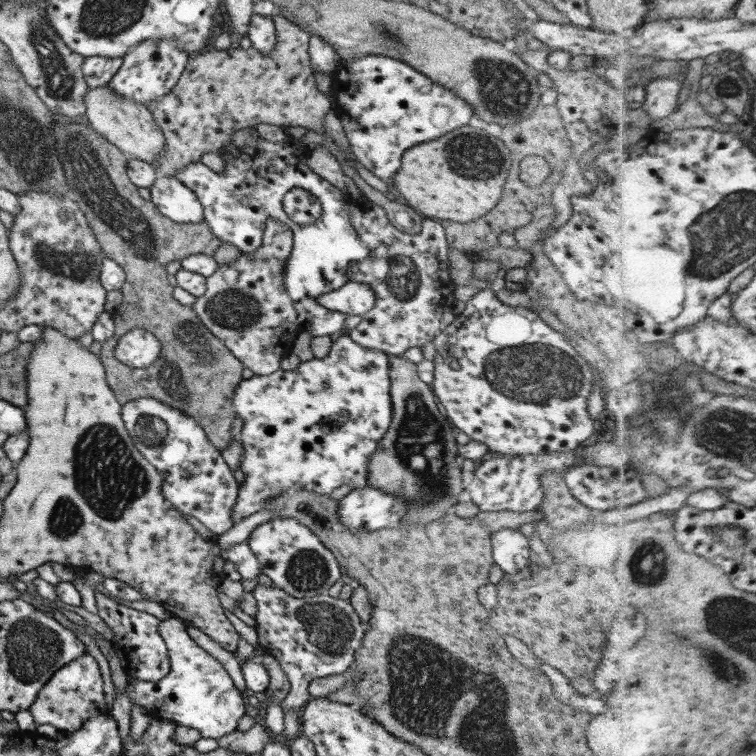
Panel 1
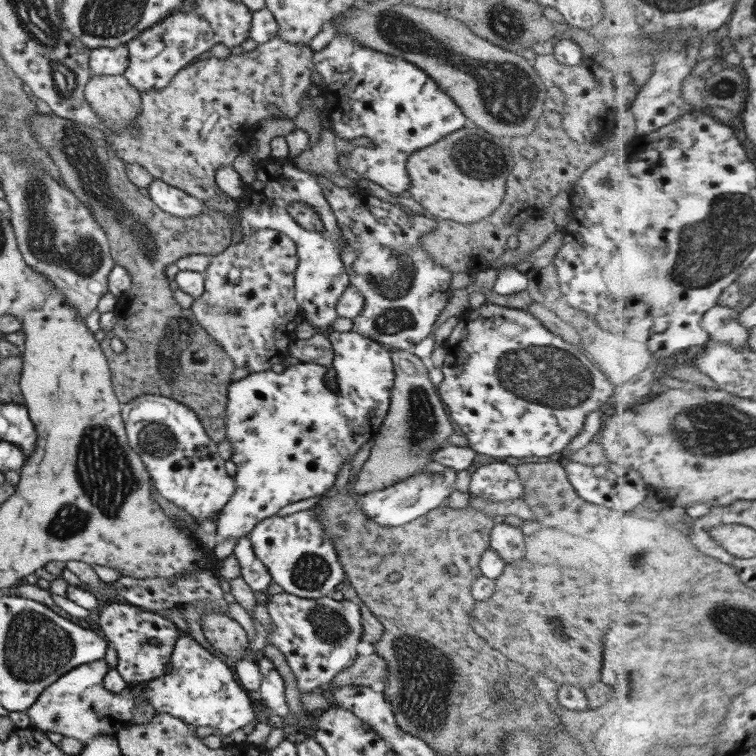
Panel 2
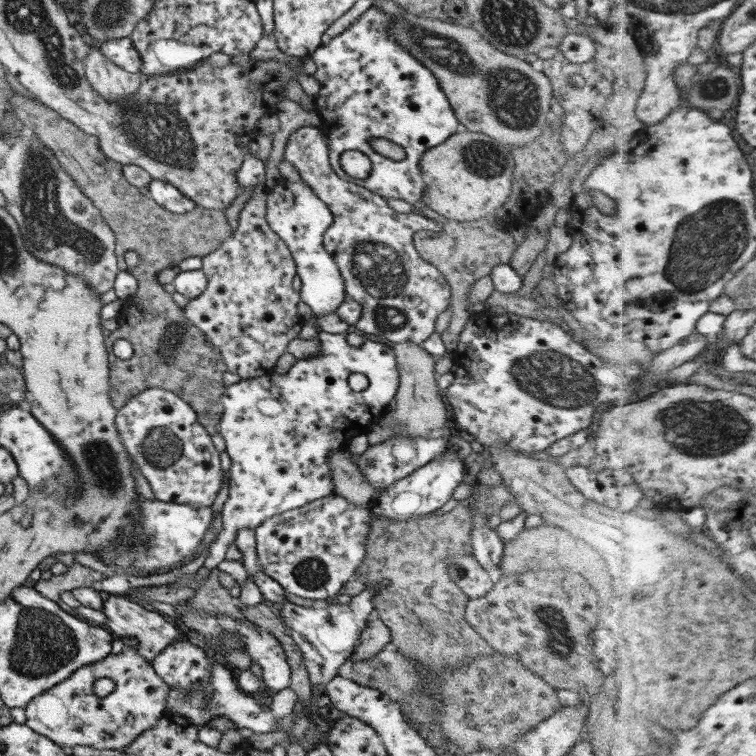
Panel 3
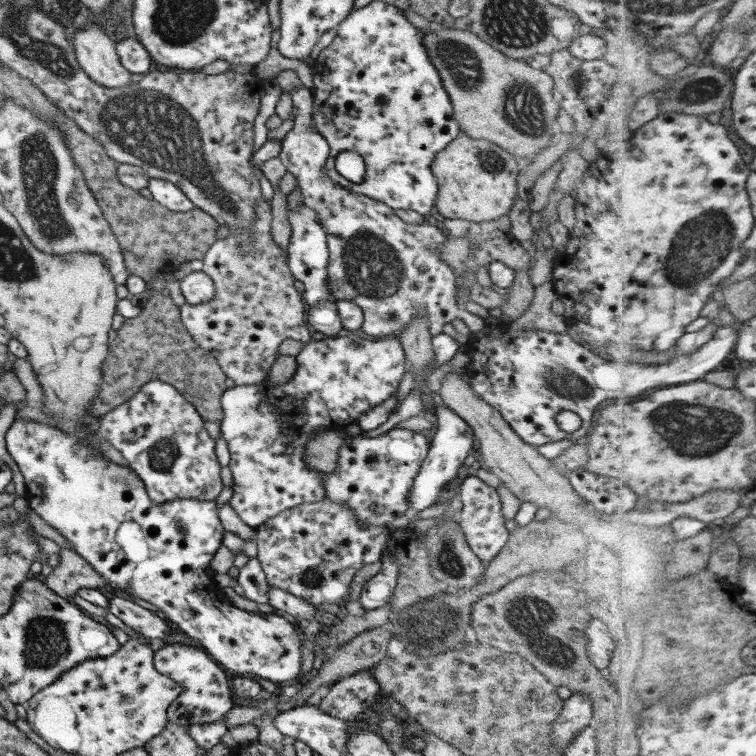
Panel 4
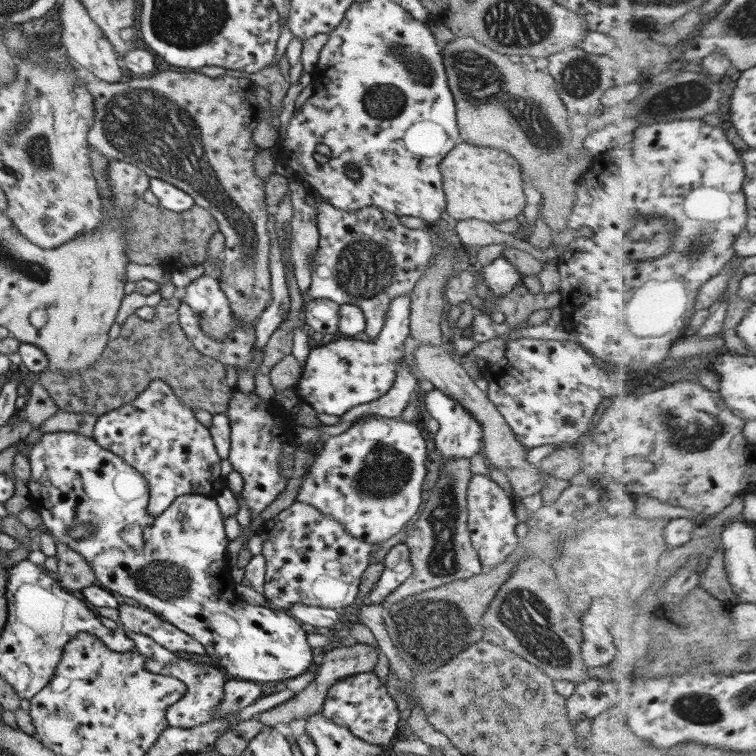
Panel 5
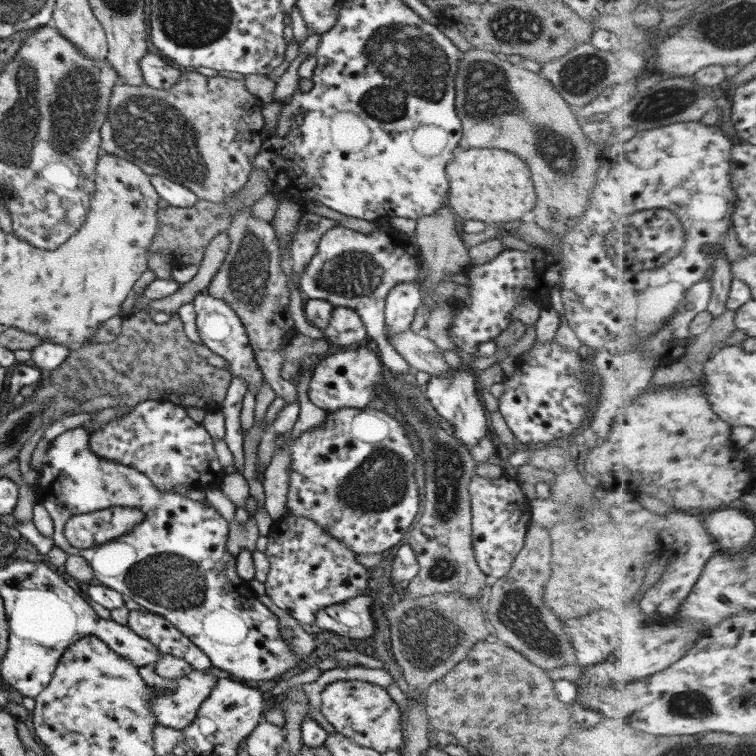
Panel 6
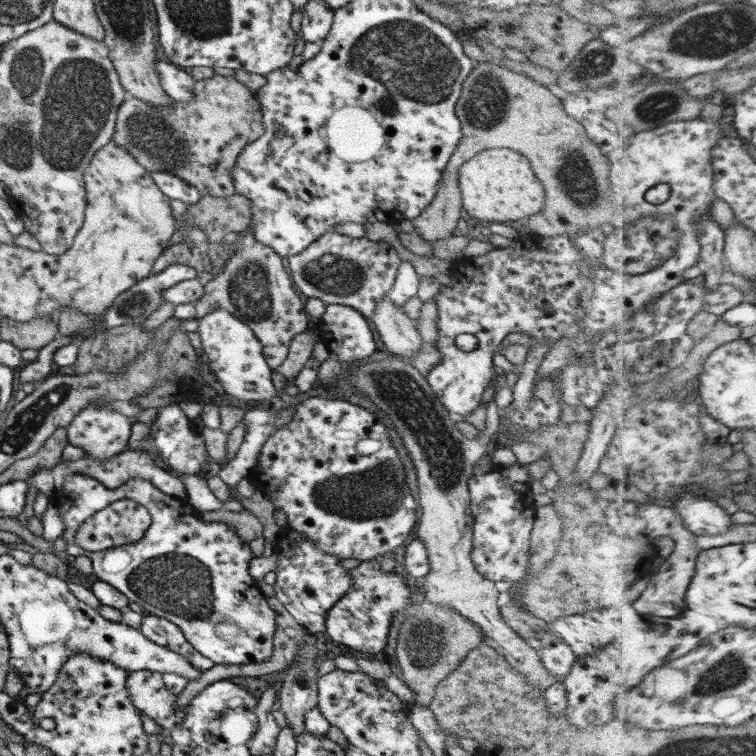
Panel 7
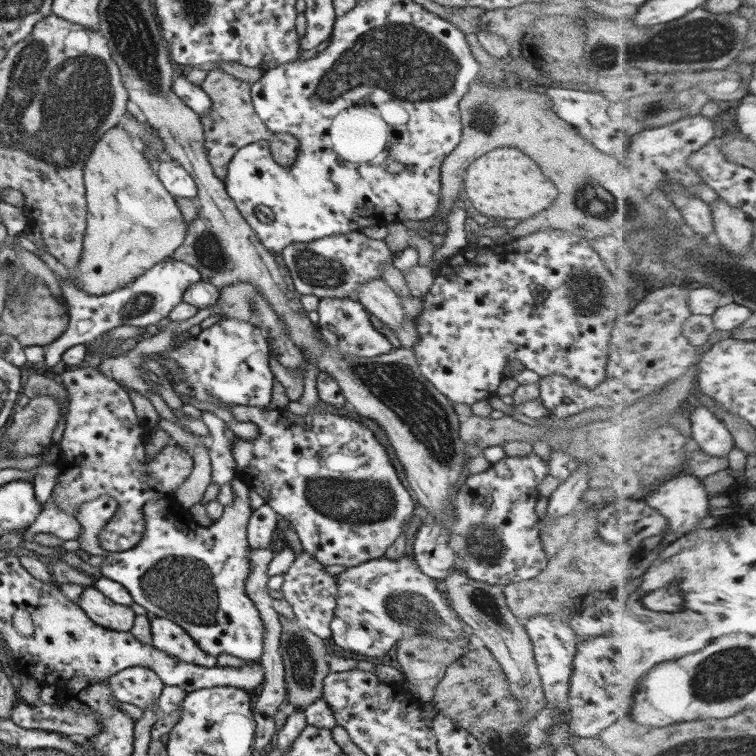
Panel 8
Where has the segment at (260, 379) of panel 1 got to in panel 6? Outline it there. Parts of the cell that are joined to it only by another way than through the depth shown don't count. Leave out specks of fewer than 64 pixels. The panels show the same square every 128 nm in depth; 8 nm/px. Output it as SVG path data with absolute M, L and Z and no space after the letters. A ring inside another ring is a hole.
M418 281L400 283L390 289L385 300L386 338L410 329L416 309L422 305ZM364 345L336 348L322 355L311 376L307 394L308 400L324 410L341 408L364 408L374 399L374 386L383 381L384 371L380 357L367 350Z

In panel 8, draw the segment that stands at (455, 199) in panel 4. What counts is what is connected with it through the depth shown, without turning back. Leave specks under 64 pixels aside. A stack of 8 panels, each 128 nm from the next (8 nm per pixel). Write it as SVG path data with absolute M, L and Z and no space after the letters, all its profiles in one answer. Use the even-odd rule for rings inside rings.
M496 148L478 158L466 169L463 184L467 204L472 204L478 212L494 216L499 221L505 218L520 221L530 217L535 219L538 213L554 202L559 193L554 184L542 176L538 164L514 148Z

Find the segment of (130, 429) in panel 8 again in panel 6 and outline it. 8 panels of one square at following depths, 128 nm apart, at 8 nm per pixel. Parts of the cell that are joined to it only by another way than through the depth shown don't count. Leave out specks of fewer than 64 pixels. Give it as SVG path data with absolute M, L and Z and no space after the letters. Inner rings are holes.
M108 507L70 519L64 525L64 534L74 548L94 548L130 533L142 519L144 515L136 508Z

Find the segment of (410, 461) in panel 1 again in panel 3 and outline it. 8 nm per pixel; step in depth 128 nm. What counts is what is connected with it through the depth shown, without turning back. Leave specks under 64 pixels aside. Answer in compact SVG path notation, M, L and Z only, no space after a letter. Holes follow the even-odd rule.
M394 343L396 362L399 372L399 389L394 397L393 410L387 413L380 422L380 426L388 428L394 424L404 424L397 435L390 437L430 437L447 432L451 421L446 416L446 406L436 388L438 375L434 366L440 356L434 356L424 350L422 345L411 343ZM334 450L330 453L329 466L332 471L335 494L359 507L369 507L379 496L376 489L364 477L364 472L352 466L349 452Z

